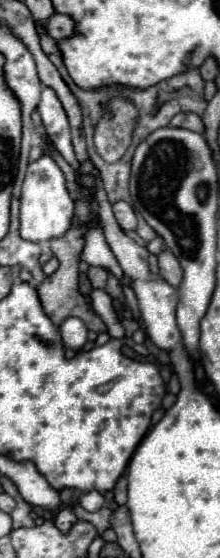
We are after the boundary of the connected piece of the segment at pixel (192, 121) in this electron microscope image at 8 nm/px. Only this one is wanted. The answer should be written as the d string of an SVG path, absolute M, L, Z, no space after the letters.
M181 112L177 114L173 120L171 120L171 126L179 126L179 128L187 128L187 130L193 130L193 132L199 132L203 134L203 122L197 114L193 112Z

